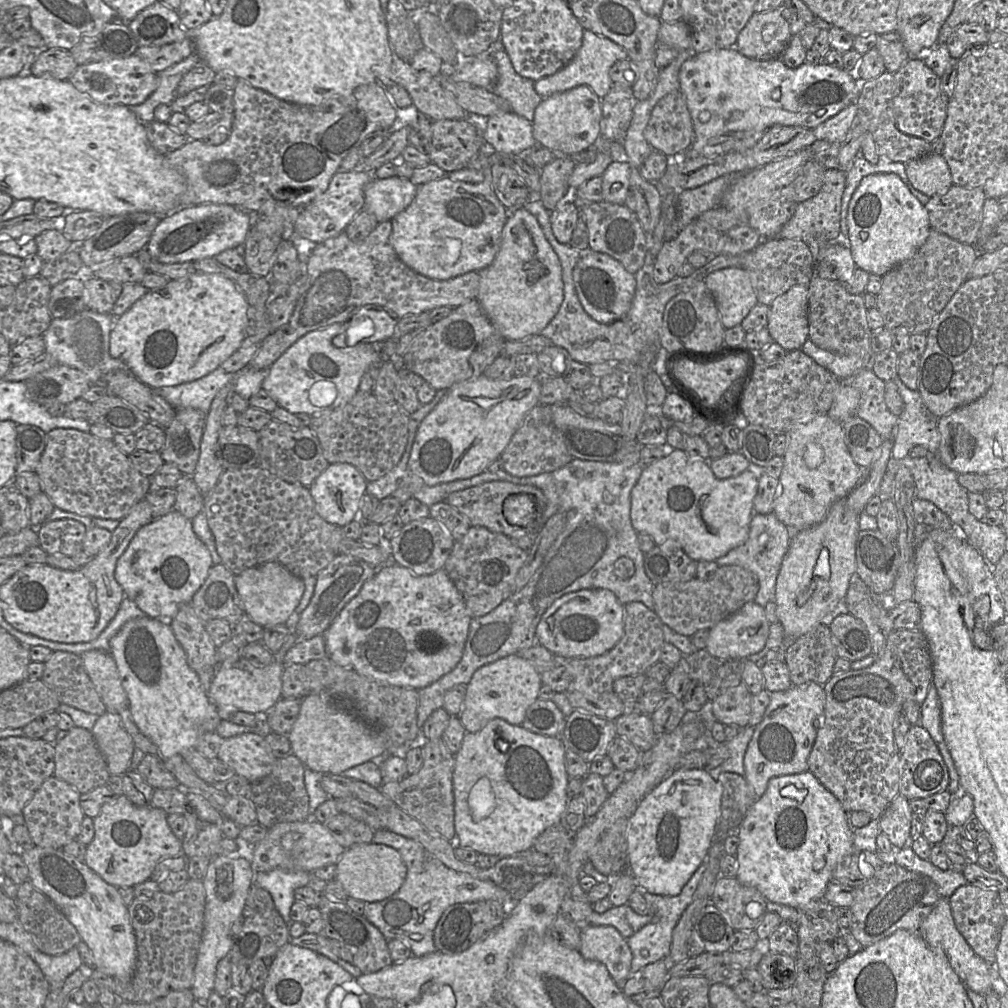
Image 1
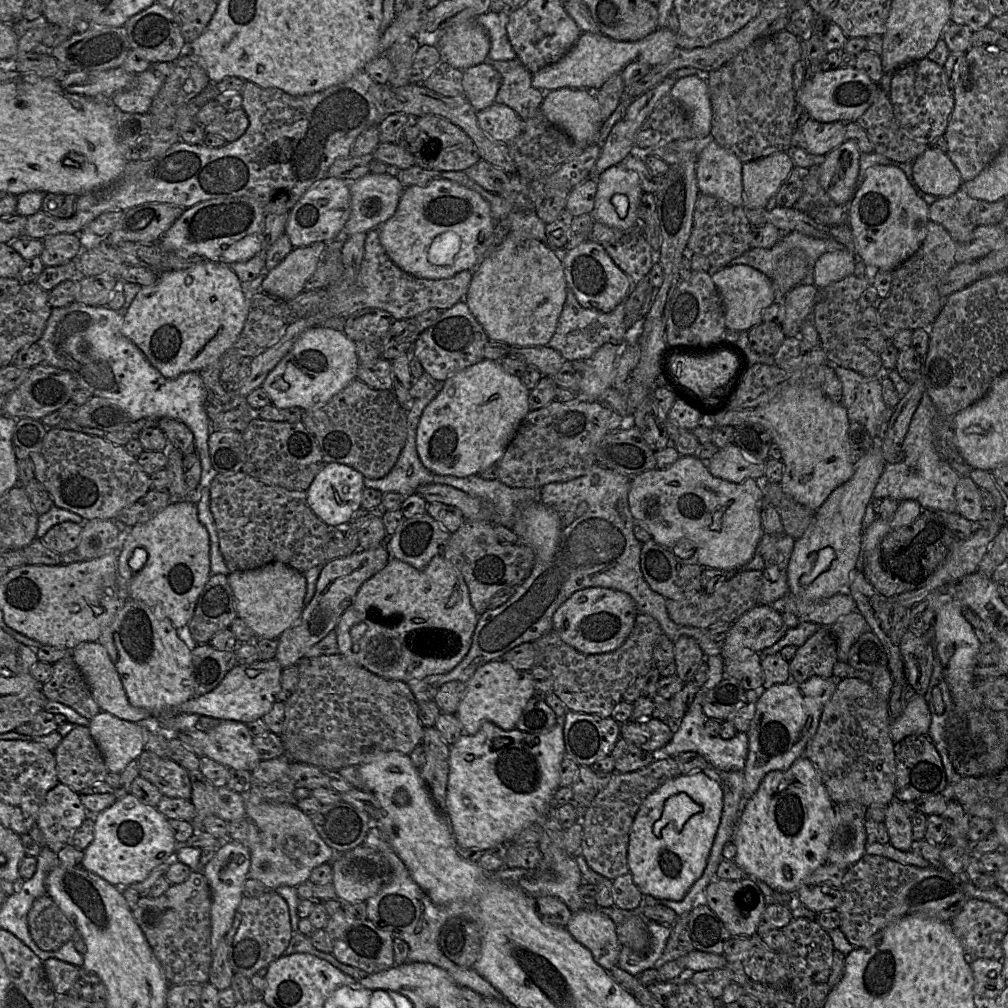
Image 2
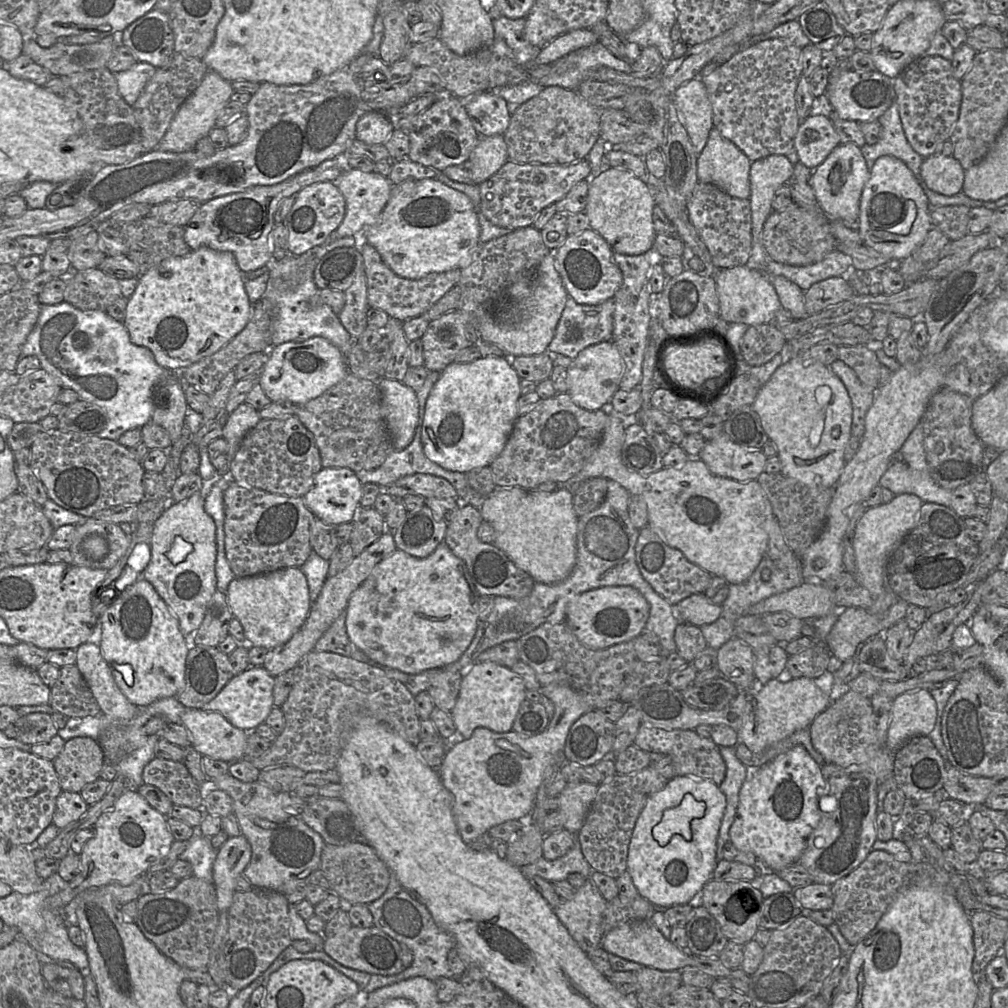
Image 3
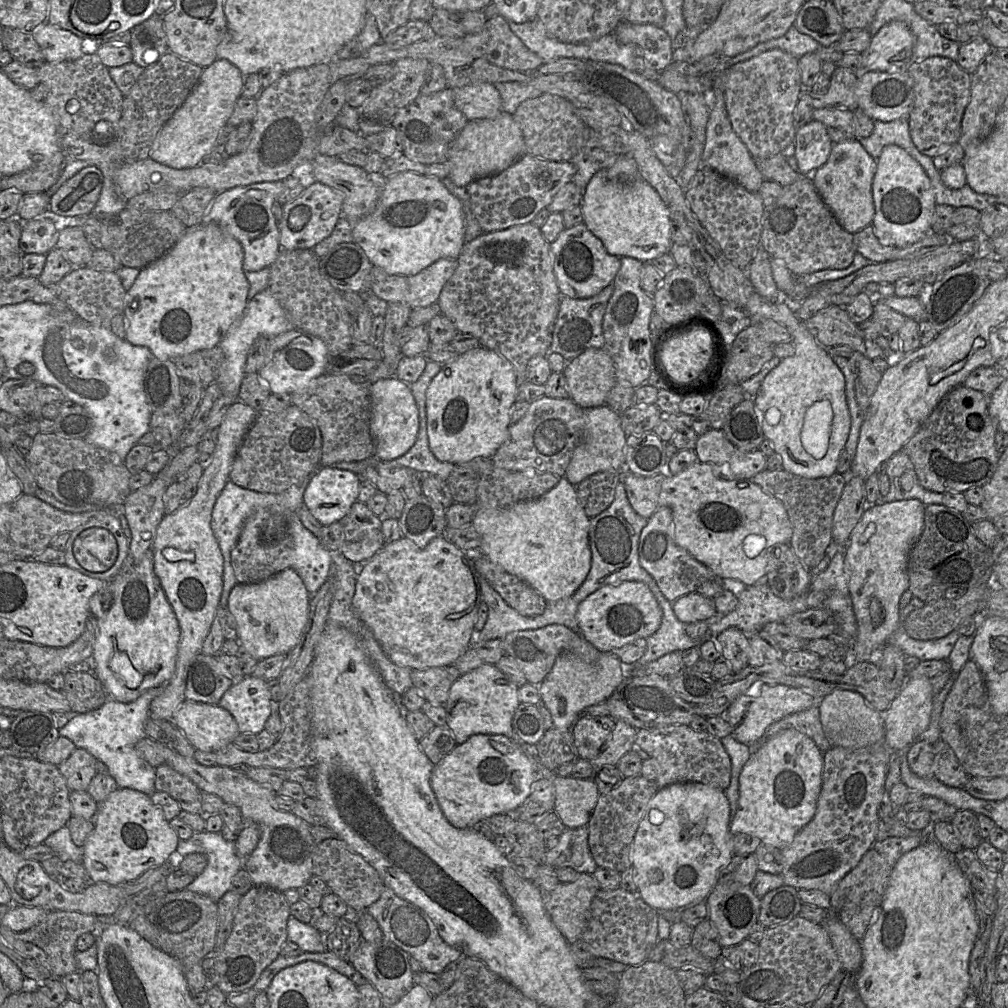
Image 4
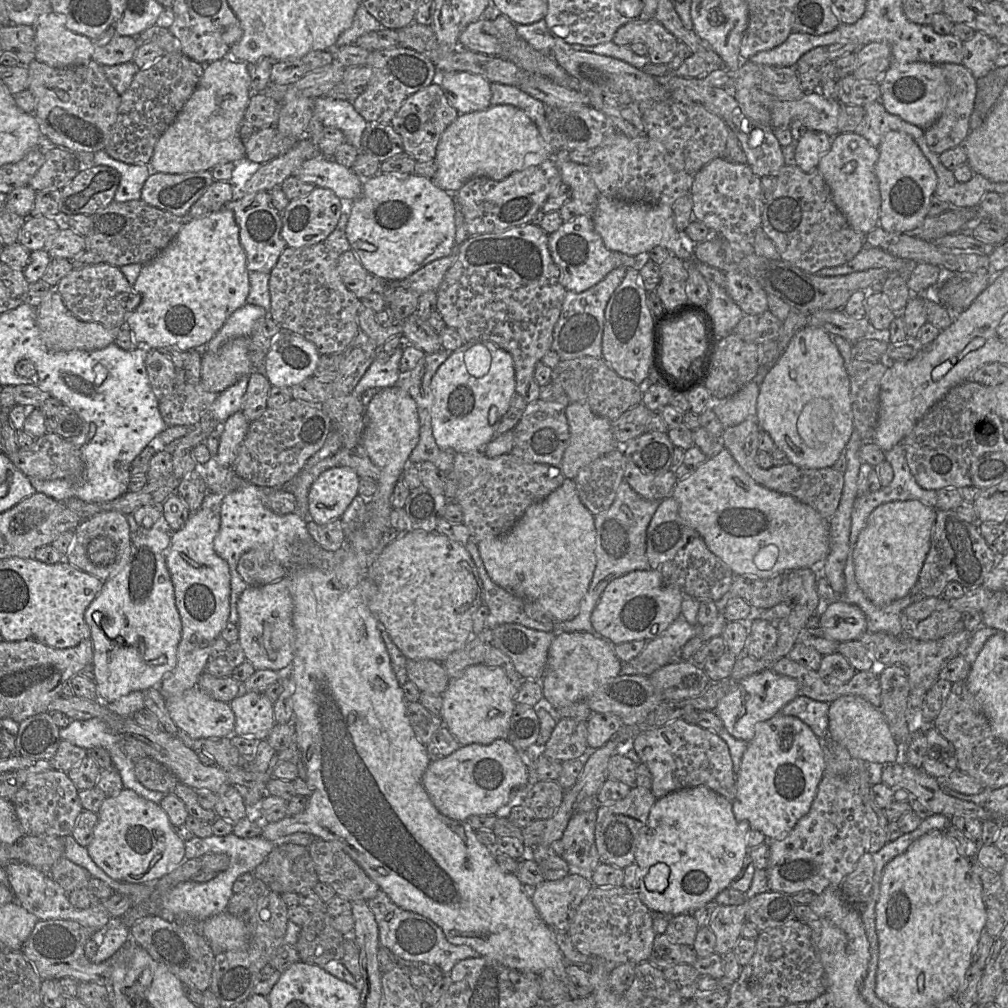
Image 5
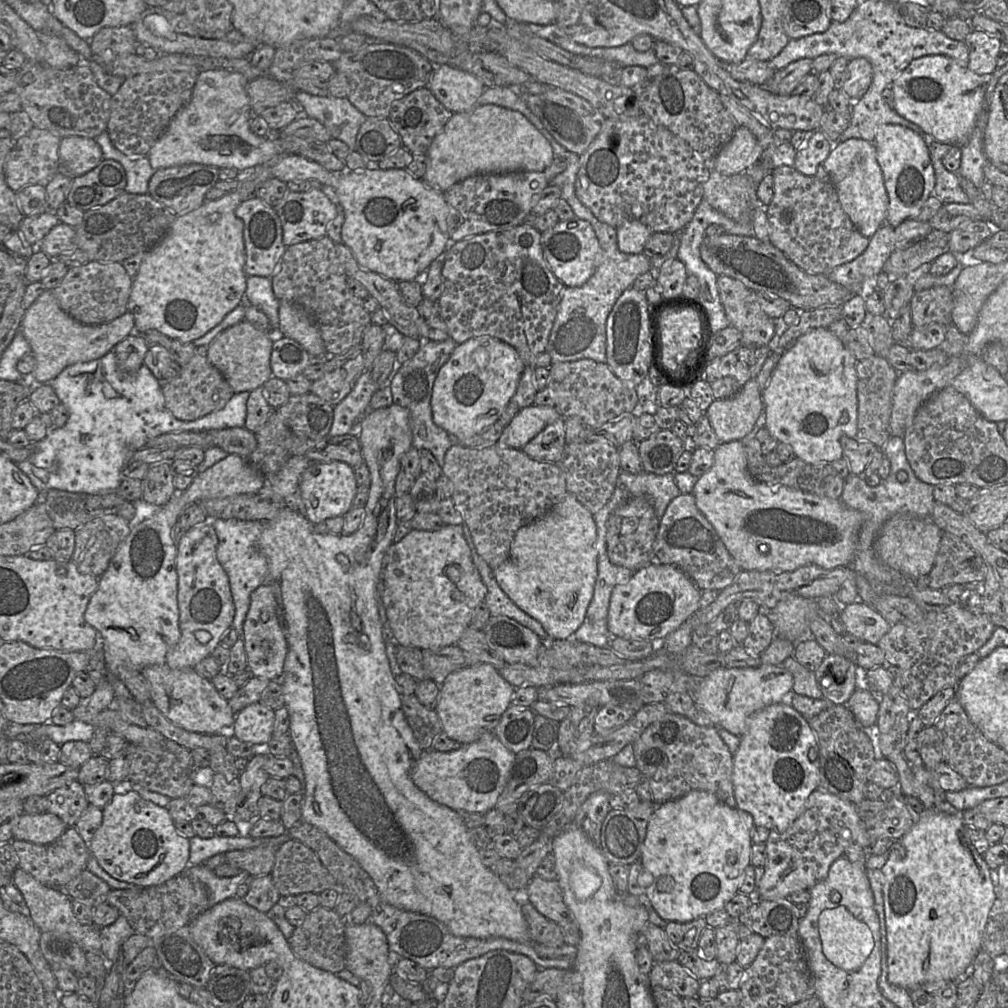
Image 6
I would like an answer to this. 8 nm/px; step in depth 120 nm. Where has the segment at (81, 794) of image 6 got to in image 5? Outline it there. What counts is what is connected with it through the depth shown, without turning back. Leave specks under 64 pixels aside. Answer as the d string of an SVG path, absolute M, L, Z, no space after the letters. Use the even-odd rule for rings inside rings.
M56 769L30 775L11 799L25 836L72 835L77 818L83 811L76 788L67 773Z

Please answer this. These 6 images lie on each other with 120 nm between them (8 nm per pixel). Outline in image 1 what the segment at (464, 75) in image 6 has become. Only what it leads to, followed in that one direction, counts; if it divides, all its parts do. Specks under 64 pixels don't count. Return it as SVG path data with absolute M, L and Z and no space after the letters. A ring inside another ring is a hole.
M513 111L485 118L482 141L509 155L521 155L537 144L531 122Z

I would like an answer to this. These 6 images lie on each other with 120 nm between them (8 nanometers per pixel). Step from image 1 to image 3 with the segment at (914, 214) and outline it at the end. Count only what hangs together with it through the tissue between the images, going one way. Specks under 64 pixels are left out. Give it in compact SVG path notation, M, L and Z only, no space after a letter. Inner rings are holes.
M885 155L875 161L861 194L858 222L863 244L891 261L902 261L924 242L931 229L929 201L902 160Z

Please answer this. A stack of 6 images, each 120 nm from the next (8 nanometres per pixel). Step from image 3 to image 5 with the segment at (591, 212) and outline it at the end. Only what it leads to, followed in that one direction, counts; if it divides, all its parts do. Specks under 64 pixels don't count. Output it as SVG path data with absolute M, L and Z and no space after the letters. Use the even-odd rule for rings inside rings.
M600 194L592 221L608 250L633 256L641 266L650 260L648 252L656 246L666 248L684 262L694 260L693 248L697 243L687 242L683 233L677 231L672 208L668 205L623 201Z

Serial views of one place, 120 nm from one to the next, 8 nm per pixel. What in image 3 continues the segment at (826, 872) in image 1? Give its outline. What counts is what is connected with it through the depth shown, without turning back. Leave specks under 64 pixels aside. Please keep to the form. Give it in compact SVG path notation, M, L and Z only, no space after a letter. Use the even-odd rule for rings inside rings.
M802 745L793 746L762 766L747 767L747 777L739 791L737 811L729 830L730 840L740 851L754 854L756 860L762 861L773 872L798 863L809 835L819 824L821 803L824 807L826 800L823 789L825 780L821 766Z

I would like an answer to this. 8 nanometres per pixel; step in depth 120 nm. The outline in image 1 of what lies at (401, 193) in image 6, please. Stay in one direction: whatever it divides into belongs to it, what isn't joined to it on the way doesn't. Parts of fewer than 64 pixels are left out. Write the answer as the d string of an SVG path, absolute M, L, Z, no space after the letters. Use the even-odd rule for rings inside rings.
M483 168L482 171L485 173L485 180L479 184L452 181L444 176L417 186L412 203L391 220L390 243L407 267L430 279L449 280L470 271L481 271L493 262L507 220L506 208L491 186L490 168Z

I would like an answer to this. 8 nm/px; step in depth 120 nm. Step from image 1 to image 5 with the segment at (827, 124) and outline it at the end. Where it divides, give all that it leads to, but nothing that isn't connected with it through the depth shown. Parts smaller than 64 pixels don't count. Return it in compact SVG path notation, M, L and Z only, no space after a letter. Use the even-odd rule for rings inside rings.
M807 130L796 142L796 165L805 173L812 172L830 150L832 137L824 132Z

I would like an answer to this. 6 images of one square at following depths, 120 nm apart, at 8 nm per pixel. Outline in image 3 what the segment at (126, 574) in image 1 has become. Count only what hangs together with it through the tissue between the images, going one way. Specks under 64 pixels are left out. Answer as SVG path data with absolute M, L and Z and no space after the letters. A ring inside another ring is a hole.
M216 473L209 480L203 480L203 487L192 496L177 503L168 503L167 507L159 518L154 522L151 537L150 561L143 570L142 577L155 588L159 596L167 604L171 612L179 622L180 630L191 646L192 637L201 625L205 608L214 592L217 590L217 580L215 574L216 563L216 527L214 520L204 509L205 498L212 485L221 477Z

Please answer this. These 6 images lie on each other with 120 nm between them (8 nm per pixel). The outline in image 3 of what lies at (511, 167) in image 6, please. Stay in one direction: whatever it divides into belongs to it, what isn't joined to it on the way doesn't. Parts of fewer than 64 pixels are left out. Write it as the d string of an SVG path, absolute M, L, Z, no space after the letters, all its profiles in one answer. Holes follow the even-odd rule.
M504 135L480 136L468 159L471 163L472 183L479 185L489 179L508 160Z

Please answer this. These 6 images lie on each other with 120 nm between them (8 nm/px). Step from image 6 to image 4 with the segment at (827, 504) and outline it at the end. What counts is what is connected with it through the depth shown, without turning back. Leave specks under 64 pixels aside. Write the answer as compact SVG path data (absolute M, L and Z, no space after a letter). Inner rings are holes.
M695 462L676 475L668 475L662 483L659 506L672 510L675 542L722 579L739 580L747 586L767 574L770 552L779 544L789 544L792 526L783 504L750 479L736 479L727 463Z

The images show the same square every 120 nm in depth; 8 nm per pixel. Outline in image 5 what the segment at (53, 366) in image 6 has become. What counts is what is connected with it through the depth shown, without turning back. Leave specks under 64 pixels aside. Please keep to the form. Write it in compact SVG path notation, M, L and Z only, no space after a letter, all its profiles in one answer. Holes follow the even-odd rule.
M52 289L36 309L36 322L45 345L52 351L94 351L115 342L119 328L107 328L100 323L76 318L64 305L61 295Z

